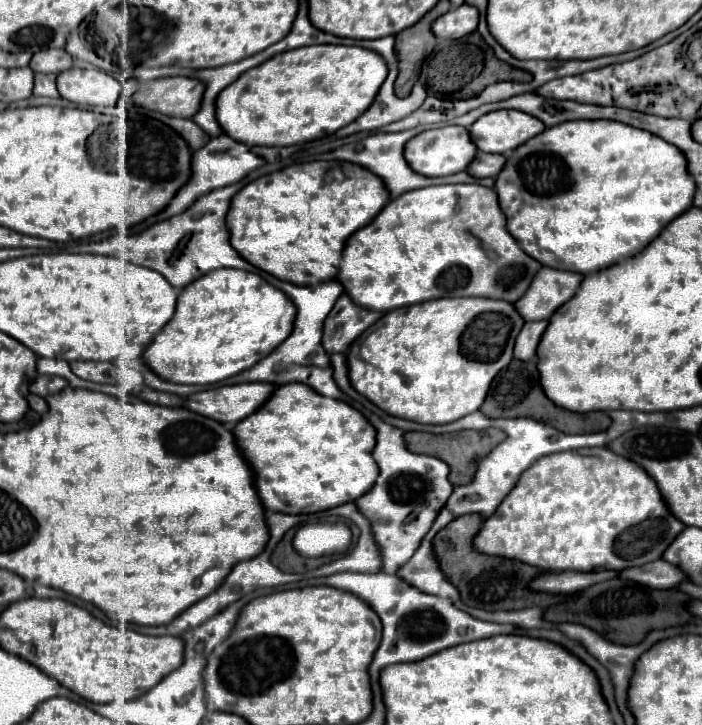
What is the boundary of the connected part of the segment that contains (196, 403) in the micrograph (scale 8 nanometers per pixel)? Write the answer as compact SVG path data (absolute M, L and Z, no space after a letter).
M268 383L224 385L188 395L184 407L220 423L238 423L252 415L272 395L272 391L274 385Z

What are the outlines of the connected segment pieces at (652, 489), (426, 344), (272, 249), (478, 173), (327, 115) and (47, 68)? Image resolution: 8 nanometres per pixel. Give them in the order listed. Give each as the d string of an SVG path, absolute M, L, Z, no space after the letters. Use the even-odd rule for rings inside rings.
M592 447L554 453L526 469L512 493L500 503L500 509L482 523L476 535L476 549L492 557L512 557L544 571L620 571L660 559L682 529L684 525L664 505L654 479L640 465L606 447Z
M462 297L462 299L434 299L434 301L424 301L408 307L400 307L394 311L388 311L364 333L364 337L356 339L350 345L350 351L346 355L348 363L348 377L352 387L370 399L376 407L380 407L386 413L392 413L400 419L416 421L416 423L426 423L426 425L442 425L442 423L452 423L472 411L478 411L480 405L484 403L484 397L490 389L490 383L494 375L504 369L512 361L512 349L514 349L514 339L518 331L522 329L524 319L518 315L512 303L508 301L498 301L498 299L482 299L482 297ZM482 313L496 313L502 317L502 331L510 331L506 341L502 339L502 355L498 355L494 361L486 359L474 359L470 355L462 353L462 333L464 329Z
M312 161L312 163L298 163L298 165L292 165L292 167L286 167L286 169L280 169L280 171L274 171L270 175L264 175L256 181L250 181L248 185L244 185L230 201L230 211L226 215L226 225L228 225L228 231L230 231L230 243L232 247L248 261L252 263L254 267L282 279L282 281L288 281L288 283L294 283L294 285L316 285L316 283L322 283L322 281L328 281L328 279L334 279L336 273L338 273L338 257L340 257L340 251L344 249L344 243L346 239L358 231L360 227L366 227L374 217L376 213L382 211L382 207L388 203L388 191L382 183L380 177L376 177L374 173L370 173L368 169L360 167L360 165L354 165L354 163L342 163L342 161Z
M478 151L474 161L466 167L466 171L476 177L476 179L484 179L484 177L496 177L496 173L500 173L500 169L504 167L506 159L504 155L494 155L494 153L482 153Z
M308 45L244 71L216 99L216 121L222 131L244 145L284 147L334 133L368 109L388 75L384 59L362 47Z
M46 49L36 53L28 67L34 73L60 73L72 67L72 57L64 49Z

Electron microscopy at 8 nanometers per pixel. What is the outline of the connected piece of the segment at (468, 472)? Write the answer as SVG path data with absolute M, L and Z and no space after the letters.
M486 429L486 431L470 431L470 435L430 435L430 433L420 433L420 431L412 431L404 435L406 439L406 447L412 453L424 453L424 455L432 455L442 459L444 463L448 463L450 467L450 483L452 485L464 485L470 483L472 475L474 475L474 463L476 459L486 457L486 453L492 451L492 447L496 447L498 443L502 443L506 439L506 433L500 429Z

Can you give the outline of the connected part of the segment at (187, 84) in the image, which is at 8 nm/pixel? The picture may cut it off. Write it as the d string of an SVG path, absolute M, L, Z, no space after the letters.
M162 77L144 81L132 95L134 105L168 117L194 117L200 109L204 83L190 77Z

